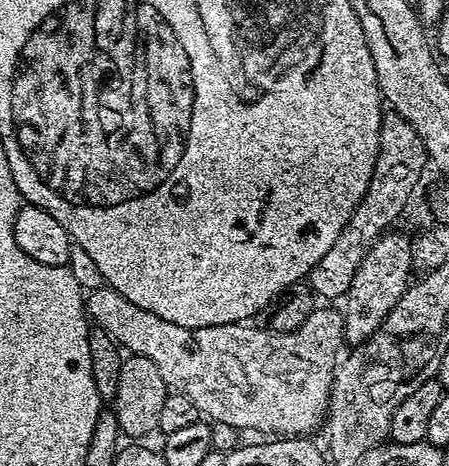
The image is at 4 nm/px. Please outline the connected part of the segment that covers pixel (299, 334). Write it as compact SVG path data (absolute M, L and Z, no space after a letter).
M103 285L99 290L91 290L85 295L86 312L89 321L93 323L97 329L104 330L118 343L123 351L130 354L139 354L140 356L148 356L148 360L152 360L152 364L156 364L156 369L160 372L160 376L164 376L167 387L173 393L188 396L188 400L192 400L192 404L196 404L199 415L205 416L211 423L219 422L220 424L232 424L232 428L236 428L239 432L246 430L263 430L263 435L270 436L310 436L313 430L323 425L326 411L330 404L330 385L334 379L336 363L339 361L340 353L338 349L343 349L344 335L342 332L342 315L336 309L322 310L315 308L308 316L308 320L304 320L304 324L300 324L300 328L296 328L287 334L273 334L267 330L259 330L253 324L243 324L233 322L232 324L220 324L212 328L180 328L180 324L172 324L168 320L160 320L160 316L156 316L156 312L148 312L144 308L140 308L136 304L132 304L130 298L120 296L120 292L116 292L111 286Z

